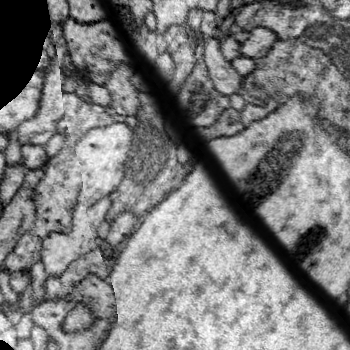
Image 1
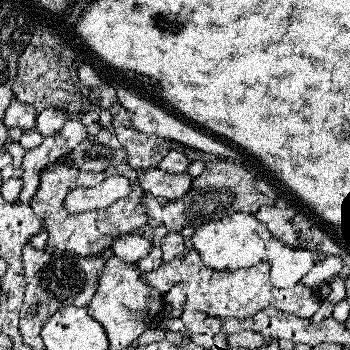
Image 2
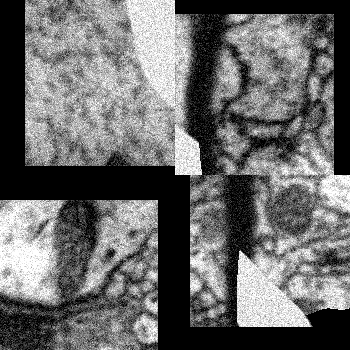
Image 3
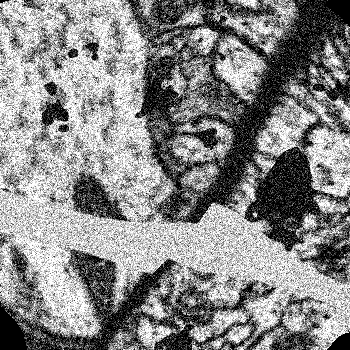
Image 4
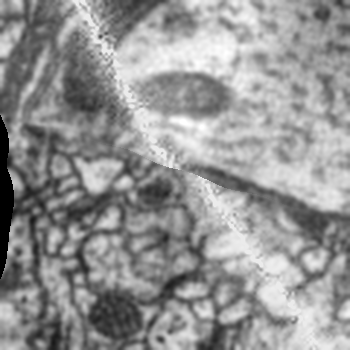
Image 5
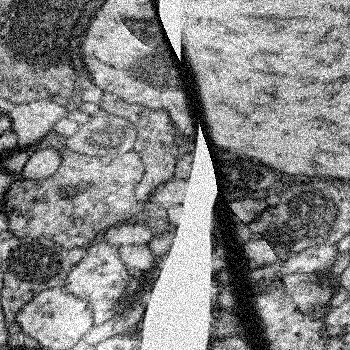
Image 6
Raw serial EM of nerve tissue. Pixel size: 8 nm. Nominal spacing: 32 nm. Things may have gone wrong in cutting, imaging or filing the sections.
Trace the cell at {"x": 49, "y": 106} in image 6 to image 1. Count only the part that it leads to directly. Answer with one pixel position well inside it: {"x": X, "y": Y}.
{"x": 243, "y": 66}

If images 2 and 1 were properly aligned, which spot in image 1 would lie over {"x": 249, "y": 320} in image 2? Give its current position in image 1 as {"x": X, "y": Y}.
{"x": 26, "y": 199}

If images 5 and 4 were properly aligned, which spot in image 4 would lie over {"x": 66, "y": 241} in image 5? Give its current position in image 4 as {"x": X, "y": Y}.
{"x": 235, "y": 322}

